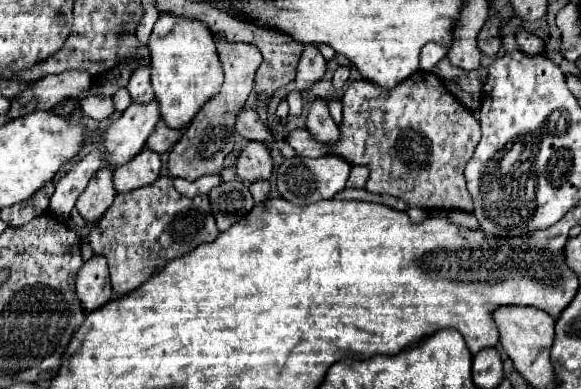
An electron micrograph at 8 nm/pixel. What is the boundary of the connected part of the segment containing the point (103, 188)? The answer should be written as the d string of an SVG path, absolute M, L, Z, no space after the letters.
M101 169L91 183L85 187L81 197L77 199L77 211L79 215L89 223L97 223L105 211L111 207L117 191L113 187L113 173L109 169Z

